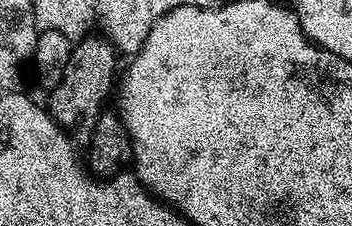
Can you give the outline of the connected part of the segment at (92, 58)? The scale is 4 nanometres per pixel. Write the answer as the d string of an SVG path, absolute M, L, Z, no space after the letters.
M85 35L73 44L72 54L66 63L66 71L62 71L62 79L51 86L52 93L46 100L48 114L60 124L60 128L72 138L73 142L86 143L92 138L94 127L101 113L105 112L104 100L108 92L113 92L116 73L116 57L118 50L107 36L92 37Z

